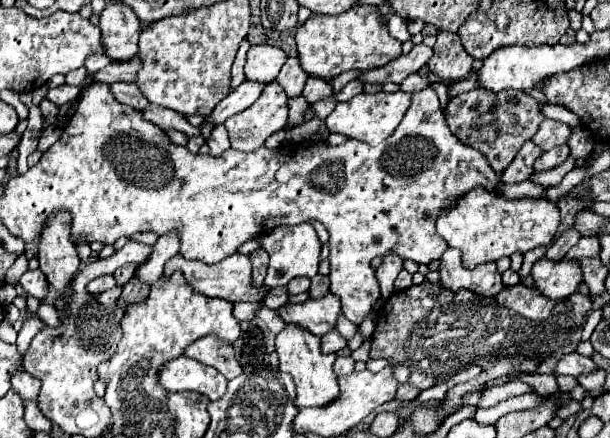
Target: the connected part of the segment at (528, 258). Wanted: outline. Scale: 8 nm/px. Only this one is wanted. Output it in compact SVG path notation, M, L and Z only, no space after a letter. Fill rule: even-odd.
M539 246L533 250L528 251L523 256L523 265L521 266L521 269L518 271L520 280L522 280L526 276L530 275L533 264L537 260L539 260L540 258L545 256L547 249L548 249L548 247L546 247L546 246Z

